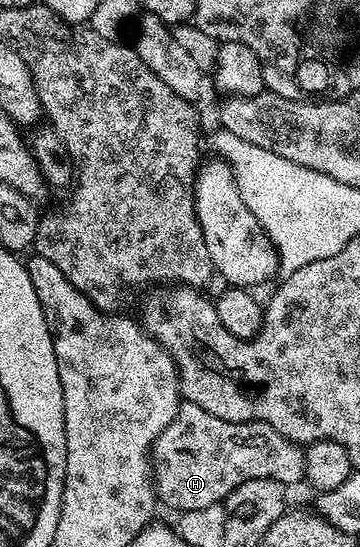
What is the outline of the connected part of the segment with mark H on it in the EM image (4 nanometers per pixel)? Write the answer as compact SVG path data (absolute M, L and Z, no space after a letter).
M187 400L181 401L176 418L170 425L163 430L156 442L152 445L150 457L154 467L154 481L156 484L156 492L161 503L164 502L168 506L173 506L176 512L185 510L197 510L198 508L210 508L211 506L223 503L230 492L234 492L234 488L238 488L238 484L246 484L246 480L258 480L259 478L269 478L270 480L278 480L285 488L292 488L299 482L305 481L304 477L304 452L299 442L291 442L286 440L286 436L282 436L282 432L274 432L274 428L270 428L270 424L265 422L227 422L226 420L218 420L218 416L210 416L210 412L206 412L206 408L198 408L198 404Z

